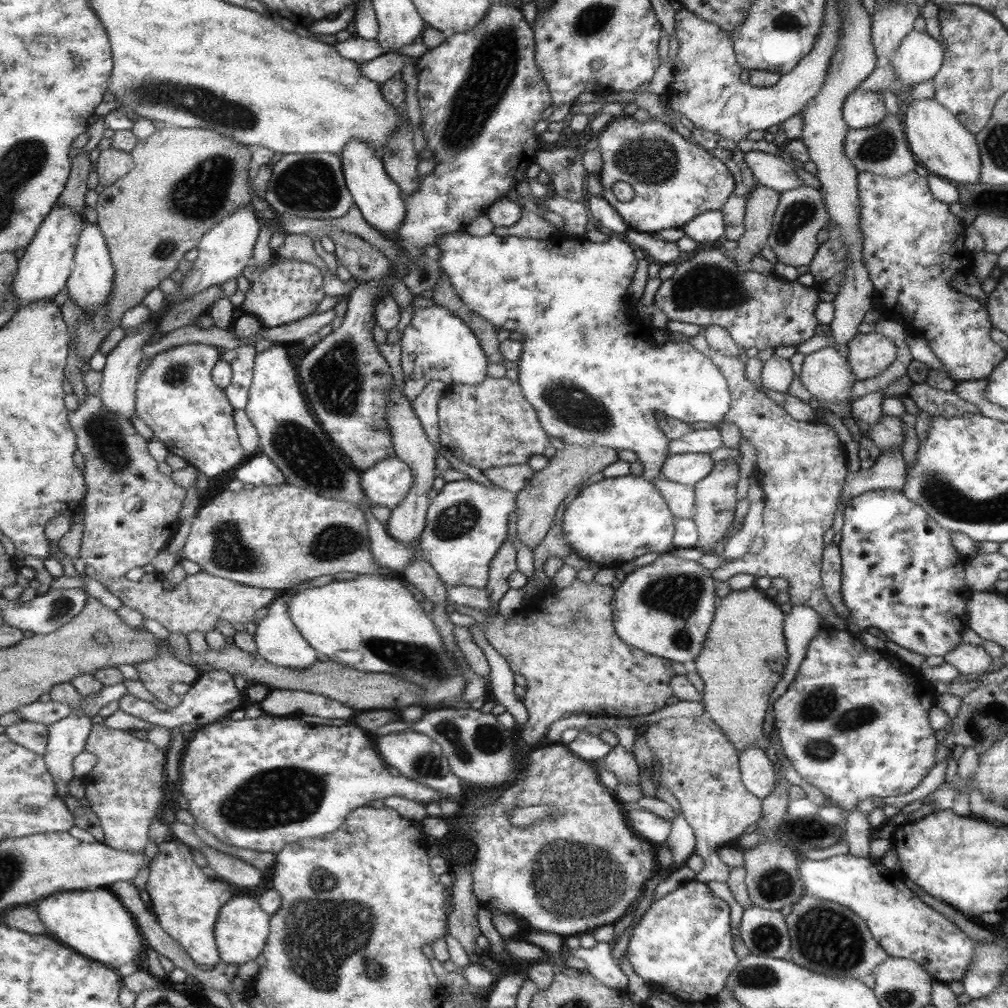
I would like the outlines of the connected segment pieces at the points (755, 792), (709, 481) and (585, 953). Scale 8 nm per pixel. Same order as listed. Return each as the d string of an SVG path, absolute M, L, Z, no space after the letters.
M753 745L738 753L742 783L753 796L763 800L774 788L775 768L765 751Z
M729 458L715 462L711 472L693 485L693 508L690 519L698 531L698 544L695 548L703 553L713 554L712 546L726 533L734 518L735 503L738 500L736 484L739 478L739 467Z
M596 942L592 948L564 947L560 956L569 955L581 958L585 962L584 970L591 973L601 984L609 988L623 989L627 986L627 976L621 972L611 955L612 946L609 942Z

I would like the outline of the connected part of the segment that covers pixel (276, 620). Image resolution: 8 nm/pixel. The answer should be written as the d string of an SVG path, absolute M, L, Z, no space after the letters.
M331 575L313 578L307 582L303 582L303 584L297 584L294 589L283 591L277 599L271 602L271 604L268 604L267 615L256 622L255 635L253 636L260 657L270 661L271 664L290 669L305 669L314 666L316 650L311 648L311 645L307 643L306 639L298 632L298 629L295 628L288 616L286 603L287 600L290 600L297 592L309 588L321 587L330 584L333 581L334 579Z

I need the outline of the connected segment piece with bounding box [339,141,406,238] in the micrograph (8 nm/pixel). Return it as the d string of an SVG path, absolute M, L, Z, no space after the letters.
M351 141L339 154L342 161L342 173L346 188L353 197L354 206L359 210L363 221L379 232L389 234L393 238L405 219L406 204L398 185L387 178L381 160L375 156L374 149L362 141Z

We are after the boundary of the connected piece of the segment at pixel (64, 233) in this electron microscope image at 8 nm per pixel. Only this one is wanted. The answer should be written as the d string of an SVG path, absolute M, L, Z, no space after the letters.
M56 206L42 222L33 242L25 248L24 256L20 259L19 275L15 277L14 290L19 296L20 307L39 300L54 299L59 292L66 291L68 280L76 267L77 247L83 234L83 223L84 217L67 206Z

